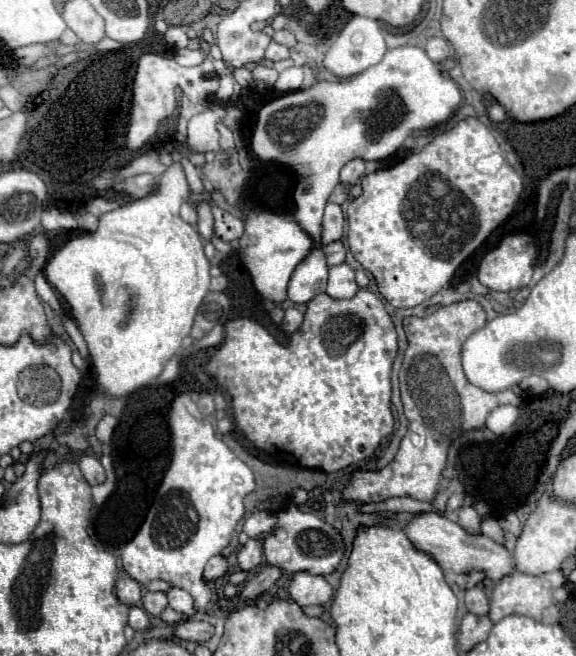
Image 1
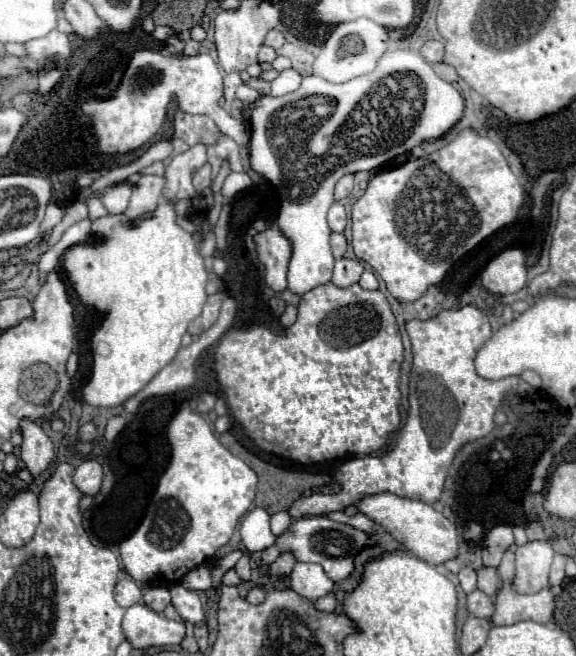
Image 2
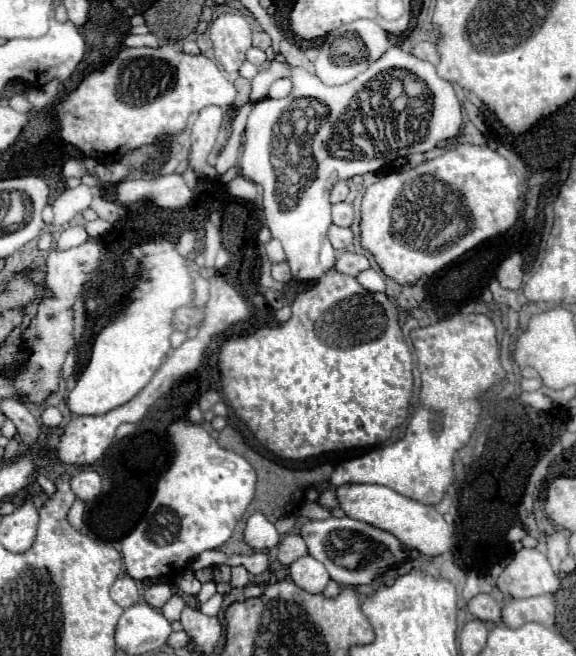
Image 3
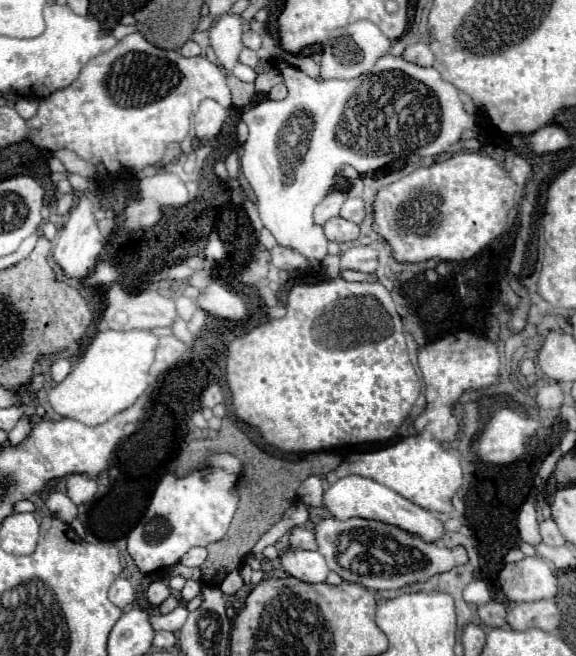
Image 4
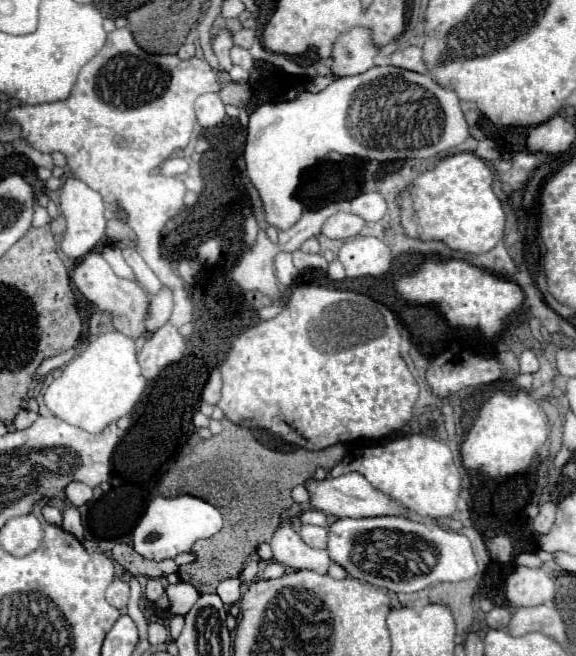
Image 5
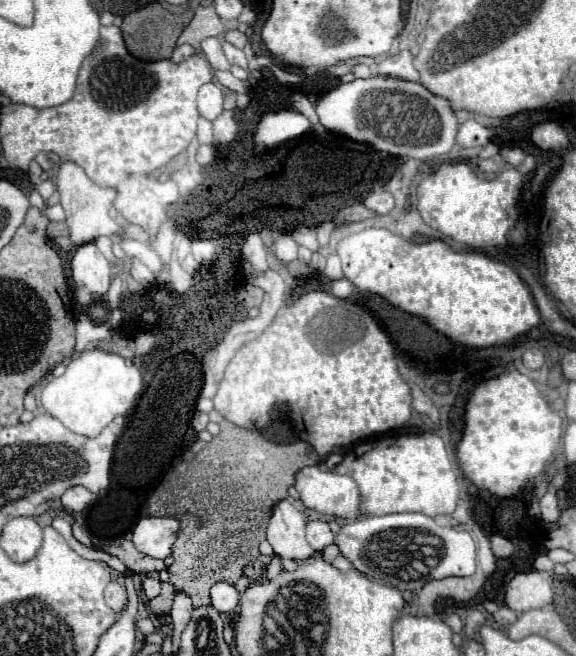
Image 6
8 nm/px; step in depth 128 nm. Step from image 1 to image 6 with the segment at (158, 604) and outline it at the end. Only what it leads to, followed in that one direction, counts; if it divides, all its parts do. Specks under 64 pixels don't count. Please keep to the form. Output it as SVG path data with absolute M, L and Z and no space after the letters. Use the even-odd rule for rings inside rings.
M146 576L142 586L144 586L144 592L146 592L148 598L156 598L160 594L160 580L158 580L158 576Z

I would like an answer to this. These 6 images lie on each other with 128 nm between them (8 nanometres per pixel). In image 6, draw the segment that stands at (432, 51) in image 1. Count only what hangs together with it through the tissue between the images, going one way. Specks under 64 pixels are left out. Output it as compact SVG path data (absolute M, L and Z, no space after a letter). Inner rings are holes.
M402 50L394 56L388 56L384 60L380 60L374 68L374 74L380 76L396 76L396 78L404 78L404 80L412 80L416 82L420 78L418 70L414 68L414 56L408 50Z

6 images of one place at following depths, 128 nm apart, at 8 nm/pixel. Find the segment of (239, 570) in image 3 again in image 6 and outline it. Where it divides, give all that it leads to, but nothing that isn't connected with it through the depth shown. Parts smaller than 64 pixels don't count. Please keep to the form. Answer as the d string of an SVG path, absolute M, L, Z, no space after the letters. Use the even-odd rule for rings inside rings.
M228 582L214 584L210 590L210 596L212 596L212 606L222 614L230 614L238 606L238 600L240 600L238 590Z

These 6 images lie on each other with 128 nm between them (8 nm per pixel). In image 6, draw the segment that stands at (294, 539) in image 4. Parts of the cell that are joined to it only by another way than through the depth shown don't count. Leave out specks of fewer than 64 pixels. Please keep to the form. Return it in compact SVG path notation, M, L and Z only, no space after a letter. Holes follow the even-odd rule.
M308 522L306 540L310 542L312 548L316 548L320 552L322 548L326 548L328 544L334 542L334 534L326 522Z

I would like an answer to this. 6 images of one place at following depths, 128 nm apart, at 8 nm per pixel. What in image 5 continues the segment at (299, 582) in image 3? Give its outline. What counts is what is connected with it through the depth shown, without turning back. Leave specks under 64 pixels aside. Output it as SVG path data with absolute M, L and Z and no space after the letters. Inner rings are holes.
M284 522L278 526L270 546L274 552L274 560L292 570L312 570L318 574L328 572L328 566L330 566L328 552L306 546L300 540L300 536L292 530L290 522Z

